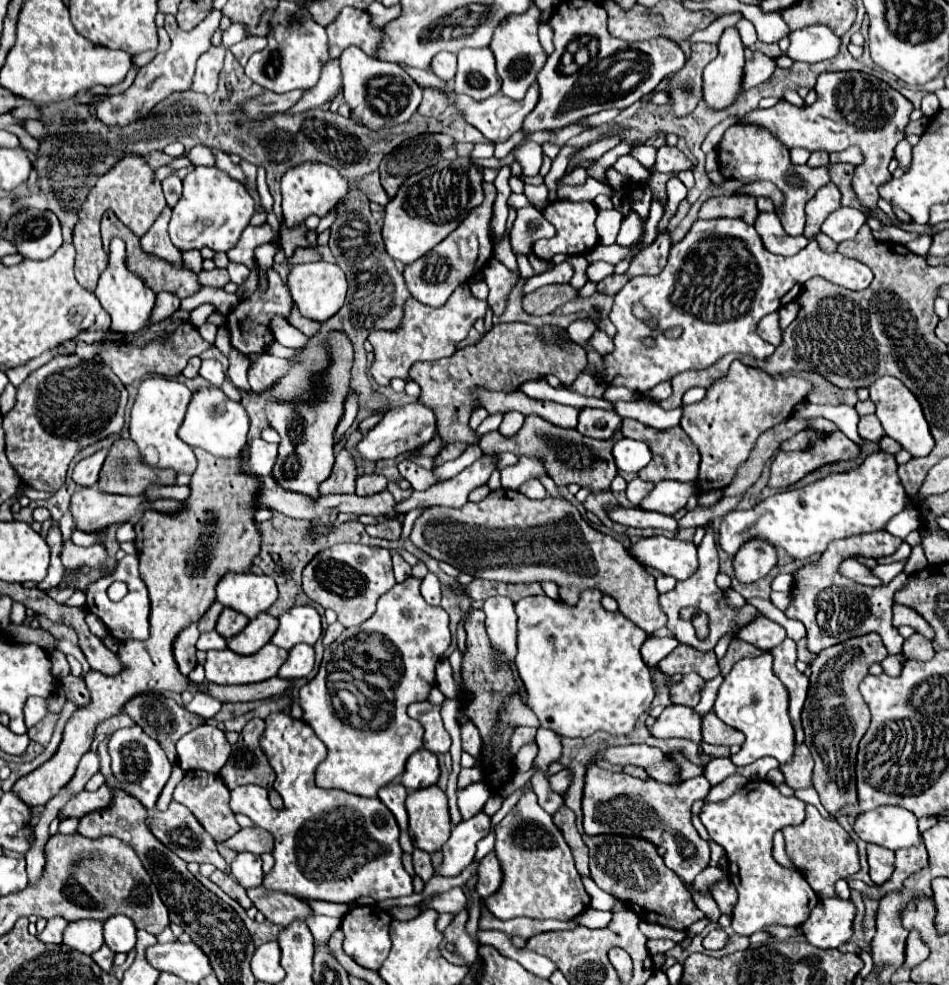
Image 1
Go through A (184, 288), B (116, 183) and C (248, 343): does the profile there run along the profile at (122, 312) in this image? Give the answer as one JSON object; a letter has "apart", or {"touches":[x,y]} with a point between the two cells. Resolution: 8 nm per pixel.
{"A":{"touches":[127,267]},"B":{"touches":[102,272]},"C":"apart"}

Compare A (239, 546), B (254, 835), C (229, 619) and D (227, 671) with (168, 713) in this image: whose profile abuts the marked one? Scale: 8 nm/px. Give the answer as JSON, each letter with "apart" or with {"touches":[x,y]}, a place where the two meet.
{"A":{"touches":[140,692]},"B":"apart","C":"apart","D":"apart"}

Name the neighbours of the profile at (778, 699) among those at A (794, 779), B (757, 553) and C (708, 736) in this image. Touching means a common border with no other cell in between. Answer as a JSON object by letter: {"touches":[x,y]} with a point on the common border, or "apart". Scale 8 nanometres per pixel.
{"A":{"touches":[791,757]},"B":"apart","C":{"touches":[730,726]}}

